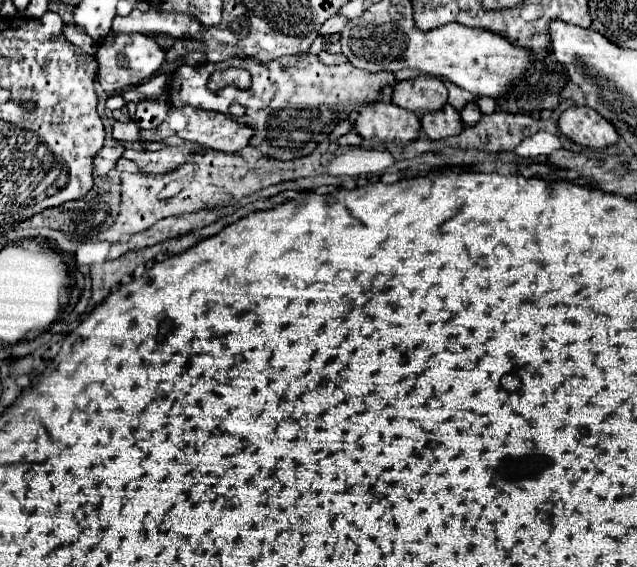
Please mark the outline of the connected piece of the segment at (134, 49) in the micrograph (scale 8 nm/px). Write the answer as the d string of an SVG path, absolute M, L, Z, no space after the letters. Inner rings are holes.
M110 33L98 45L96 60L98 62L98 83L106 93L122 93L126 87L140 85L148 81L164 63L166 53L156 45L154 37L142 33Z

